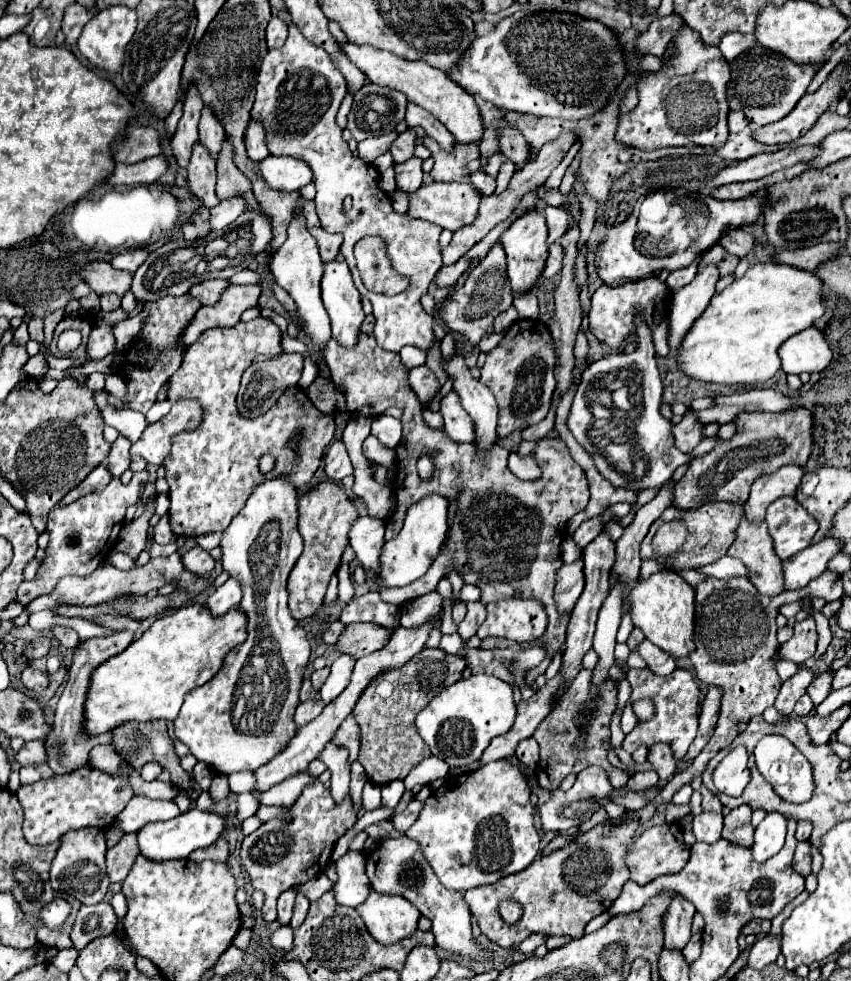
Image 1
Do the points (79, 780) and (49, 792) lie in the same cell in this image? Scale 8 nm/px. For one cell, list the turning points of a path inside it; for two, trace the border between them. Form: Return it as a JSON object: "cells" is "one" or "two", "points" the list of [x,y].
{"cells":"one","points":[[65,790]]}

